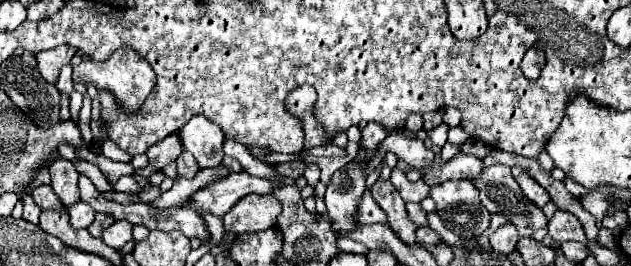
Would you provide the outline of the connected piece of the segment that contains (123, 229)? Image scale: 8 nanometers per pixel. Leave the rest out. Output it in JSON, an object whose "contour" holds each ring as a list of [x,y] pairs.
{"contour":[[[119,220],[113,226],[105,228],[103,236],[101,236],[101,240],[111,248],[121,248],[131,238],[133,238],[131,236],[131,224],[127,220]]]}

